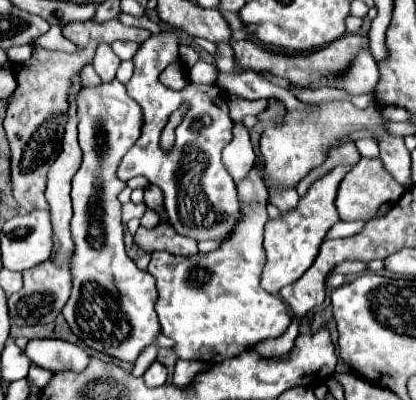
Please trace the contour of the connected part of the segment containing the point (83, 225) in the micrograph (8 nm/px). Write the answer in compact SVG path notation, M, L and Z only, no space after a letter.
M117 79L95 89L83 87L77 107L83 165L77 171L71 189L71 235L75 253L71 257L71 297L63 307L63 317L71 331L91 349L133 363L143 347L155 343L159 321L155 315L155 279L141 271L125 251L121 203L117 199L125 189L125 183L115 177L115 171L121 157L141 135L143 113L127 95L125 85Z

